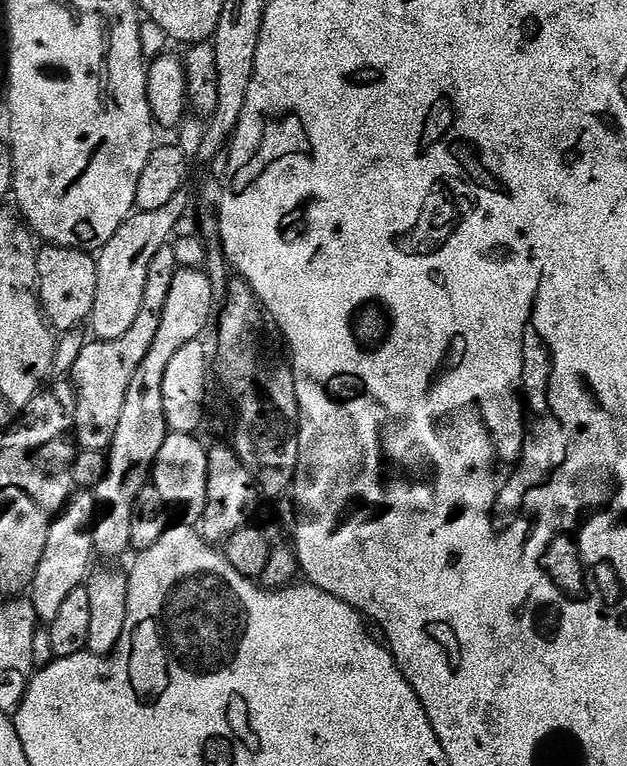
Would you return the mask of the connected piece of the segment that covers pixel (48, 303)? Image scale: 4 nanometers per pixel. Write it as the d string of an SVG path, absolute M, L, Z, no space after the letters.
M56 244L41 247L36 254L36 279L40 308L44 319L57 333L77 331L94 310L94 290L98 290L96 256L78 248L59 248Z

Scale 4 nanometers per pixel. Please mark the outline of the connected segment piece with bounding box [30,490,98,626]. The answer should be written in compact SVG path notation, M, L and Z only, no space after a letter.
M73 491L64 509L50 526L50 534L46 534L46 550L42 554L42 562L38 562L38 571L34 573L34 582L30 589L30 599L41 625L52 624L54 618L58 618L66 597L74 590L85 587L93 571L92 525L96 523L97 511L96 497L91 491Z

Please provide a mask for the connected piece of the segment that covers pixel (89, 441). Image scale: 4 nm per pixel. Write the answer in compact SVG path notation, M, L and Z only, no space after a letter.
M171 243L164 244L154 259L150 261L150 270L146 274L146 298L142 298L142 310L138 310L138 319L134 326L122 334L122 338L101 343L100 348L85 346L74 362L70 379L76 387L76 443L86 451L107 453L114 442L114 433L118 431L118 421L122 418L122 405L126 402L126 390L130 390L130 378L134 370L142 366L154 338L158 335L158 324L170 294L170 282L178 271Z

